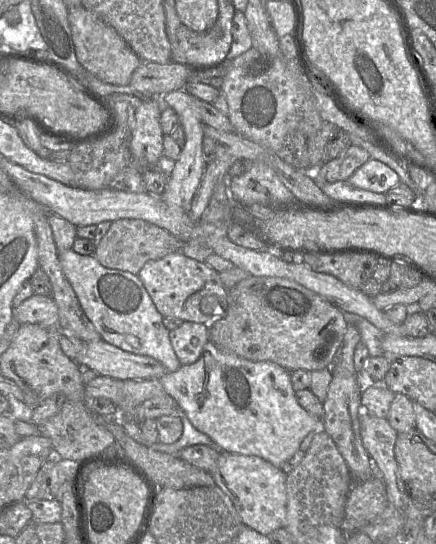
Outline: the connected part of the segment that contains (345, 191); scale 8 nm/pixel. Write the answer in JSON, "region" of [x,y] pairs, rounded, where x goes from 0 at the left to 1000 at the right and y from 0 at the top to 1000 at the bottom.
{"region":[[[720,313],[702,314],[722,333],[727,342],[761,368],[787,371],[888,371],[881,355],[860,355],[807,342],[796,331],[755,336],[720,324]]]}

